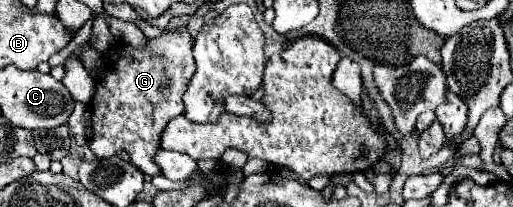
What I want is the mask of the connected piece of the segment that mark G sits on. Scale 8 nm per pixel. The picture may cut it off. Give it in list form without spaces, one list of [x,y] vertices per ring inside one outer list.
[[[182,27],[174,33],[164,31],[164,35],[150,39],[148,47],[144,49],[118,45],[116,51],[120,55],[118,63],[106,69],[106,77],[96,85],[96,95],[90,101],[94,121],[94,139],[90,149],[100,159],[124,151],[134,167],[142,169],[142,173],[150,177],[162,175],[154,163],[154,155],[158,149],[162,149],[160,141],[166,123],[184,113],[182,95],[186,93],[194,75],[192,39],[188,29]]]

